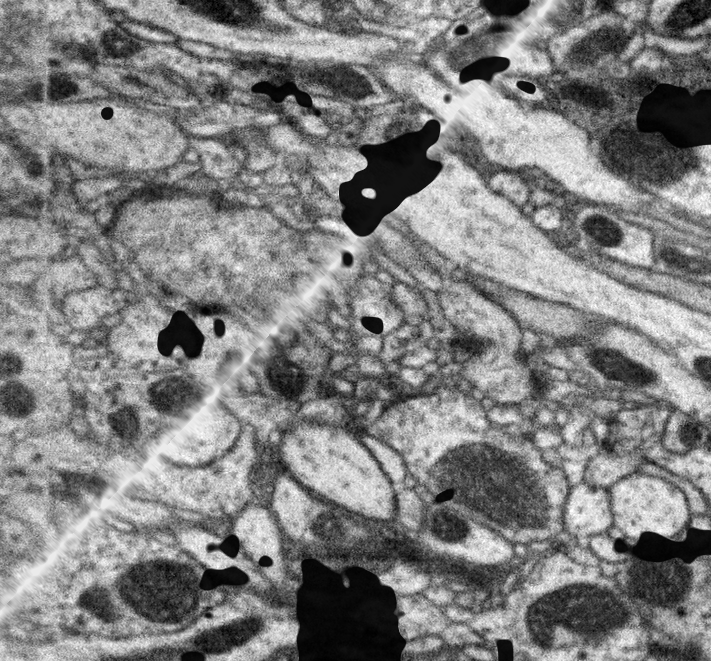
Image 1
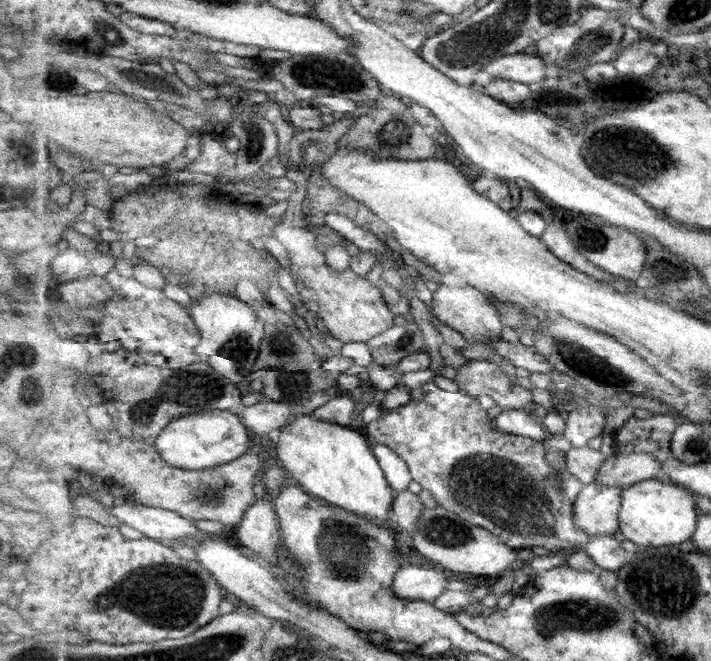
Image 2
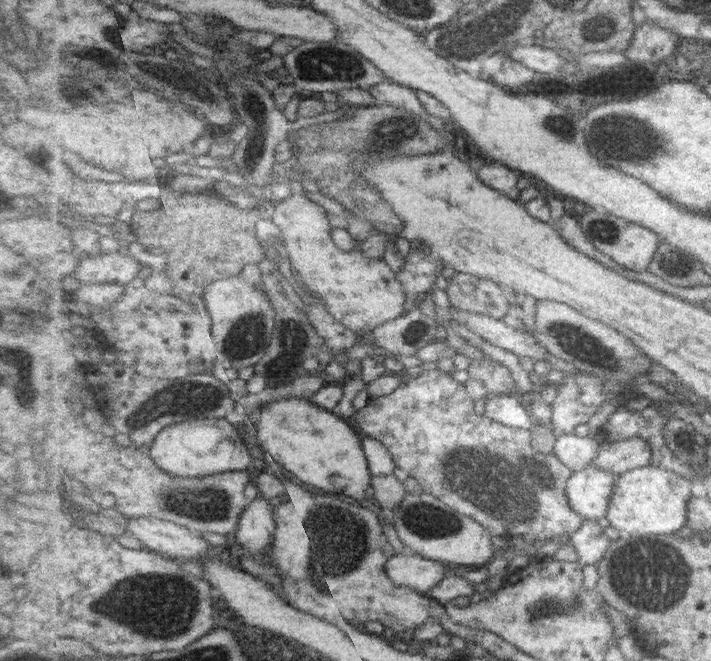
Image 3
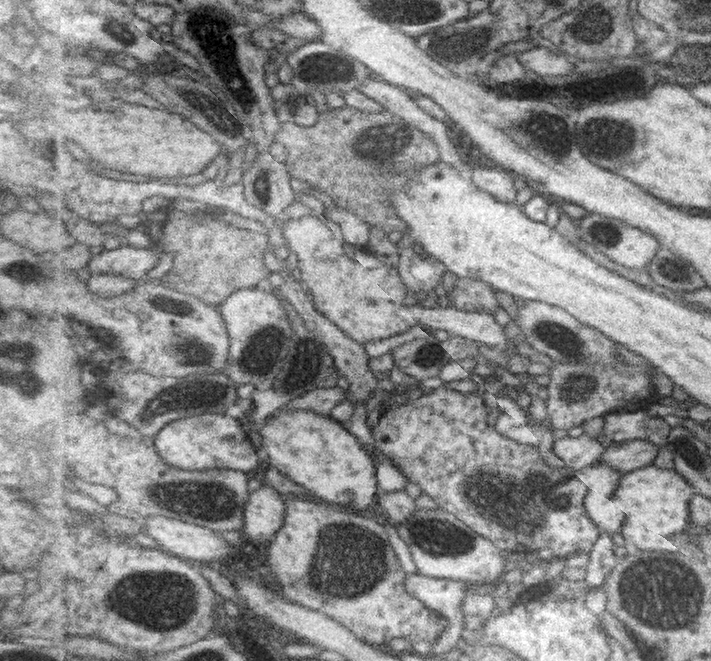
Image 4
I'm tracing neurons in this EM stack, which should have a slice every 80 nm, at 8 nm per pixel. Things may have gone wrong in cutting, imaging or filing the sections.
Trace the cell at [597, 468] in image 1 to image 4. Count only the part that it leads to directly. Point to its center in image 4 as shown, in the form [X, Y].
[627, 456]

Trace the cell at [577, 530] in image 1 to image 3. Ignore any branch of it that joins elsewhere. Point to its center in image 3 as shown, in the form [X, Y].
[590, 490]

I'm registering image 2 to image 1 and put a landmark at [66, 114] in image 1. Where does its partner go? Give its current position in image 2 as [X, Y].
[62, 108]

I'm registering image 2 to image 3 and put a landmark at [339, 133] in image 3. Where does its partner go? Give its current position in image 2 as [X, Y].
[333, 144]

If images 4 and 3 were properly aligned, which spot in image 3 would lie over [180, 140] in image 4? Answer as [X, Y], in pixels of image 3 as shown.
[168, 121]

